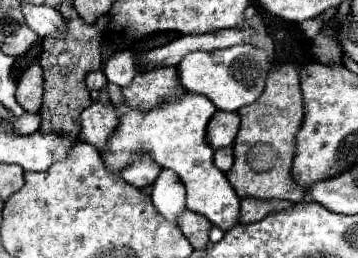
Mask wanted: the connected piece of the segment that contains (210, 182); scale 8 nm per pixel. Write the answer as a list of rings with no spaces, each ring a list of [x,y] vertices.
[[[109,84],[107,90],[109,90],[111,102],[121,112],[121,122],[111,134],[113,138],[109,138],[109,148],[105,150],[105,154],[101,154],[105,166],[113,174],[117,174],[127,166],[127,160],[131,160],[133,154],[135,156],[151,154],[161,168],[171,168],[183,180],[187,188],[189,210],[203,214],[211,224],[223,230],[229,230],[231,226],[235,226],[239,222],[241,200],[237,198],[233,186],[229,186],[229,180],[225,178],[225,174],[213,164],[215,150],[207,142],[207,124],[217,110],[213,102],[209,102],[209,98],[205,96],[185,92],[185,96],[179,96],[177,100],[155,106],[149,112],[141,112],[141,110],[129,108],[123,102],[123,94],[117,84]]]

